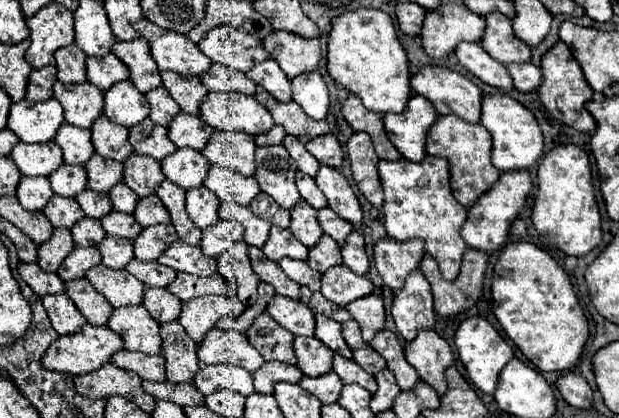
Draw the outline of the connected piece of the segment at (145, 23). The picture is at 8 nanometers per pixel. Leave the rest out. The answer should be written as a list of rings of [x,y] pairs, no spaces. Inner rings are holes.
[[[141,18],[133,26],[151,44],[151,56],[159,70],[171,70],[181,76],[201,76],[211,68],[211,58],[207,58],[187,36],[159,28],[147,18]]]

